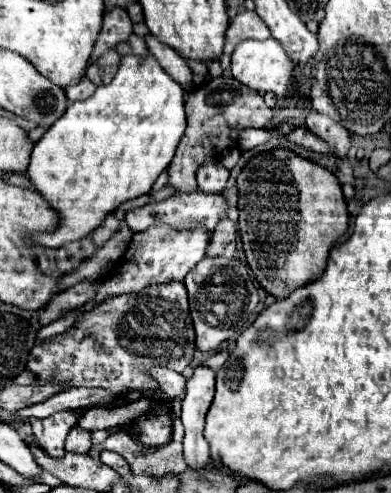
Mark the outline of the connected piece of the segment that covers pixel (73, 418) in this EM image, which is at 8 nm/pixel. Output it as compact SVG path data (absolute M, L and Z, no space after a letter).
M72 410L58 412L44 420L34 418L34 422L30 422L30 426L32 426L32 434L34 434L38 446L44 448L52 456L62 456L66 436L78 424L78 418L80 418L80 414L72 412Z

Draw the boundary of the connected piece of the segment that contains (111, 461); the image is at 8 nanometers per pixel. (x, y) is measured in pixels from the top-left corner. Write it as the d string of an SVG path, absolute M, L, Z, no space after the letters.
M100 452L100 460L106 464L106 466L110 466L110 468L114 468L120 476L126 476L126 474L130 474L130 466L128 466L128 462L120 456L120 454L116 454L116 452Z

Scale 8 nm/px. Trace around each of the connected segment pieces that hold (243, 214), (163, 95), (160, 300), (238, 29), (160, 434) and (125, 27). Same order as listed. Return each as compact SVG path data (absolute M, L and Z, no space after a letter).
M288 148L260 152L248 160L236 178L240 236L246 260L260 286L278 300L318 278L330 246L348 228L348 210L338 178L324 166Z
M150 52L144 56L122 56L112 82L98 86L96 92L86 100L70 102L66 112L48 128L32 150L32 160L26 174L36 190L50 202L50 206L62 214L60 228L52 234L38 234L34 242L42 246L64 246L80 240L98 228L106 214L114 212L122 202L146 194L160 172L168 168L184 130L184 88L170 74L166 74Z
M184 282L150 284L146 290L136 294L122 294L104 300L94 310L86 312L78 322L52 338L46 338L34 346L28 358L28 370L38 376L40 382L60 382L64 386L98 386L110 390L114 396L122 396L126 390L140 390L144 396L162 398L156 380L148 374L152 366L166 366L174 372L182 372L194 354L194 324L188 312L188 296Z
M244 10L244 12L236 14L236 18L230 22L230 26L226 30L224 52L218 58L222 68L230 66L230 56L232 56L236 44L242 42L242 40L246 40L246 38L254 38L254 40L266 40L266 38L270 38L270 28L252 10Z
M158 404L156 410L152 410L154 416L140 416L132 422L134 436L144 446L162 446L170 440L172 434L172 418L168 416L168 406Z
M116 6L114 10L106 10L102 30L98 34L98 40L94 44L90 60L92 62L96 61L96 58L102 56L108 48L126 40L130 34L132 34L132 22L130 22L126 10L122 10L120 6Z

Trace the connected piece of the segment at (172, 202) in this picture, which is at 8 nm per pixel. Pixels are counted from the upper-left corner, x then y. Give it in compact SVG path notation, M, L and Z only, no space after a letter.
M194 190L194 192L186 192L186 194L174 194L162 202L148 202L142 208L134 208L130 212L126 212L126 224L130 226L132 232L142 232L154 224L170 224L174 228L192 228L198 222L204 224L208 230L214 230L218 220L226 214L228 204L220 194L202 194L202 190Z

